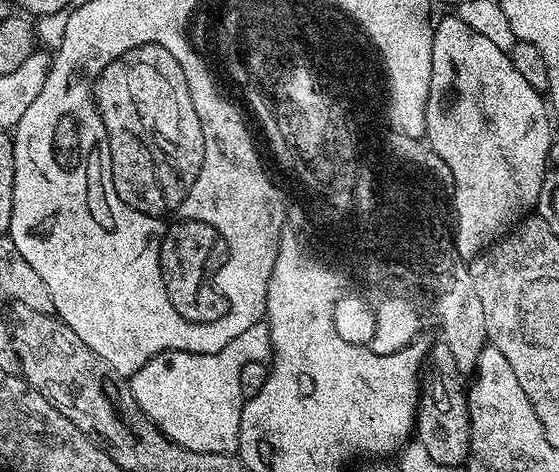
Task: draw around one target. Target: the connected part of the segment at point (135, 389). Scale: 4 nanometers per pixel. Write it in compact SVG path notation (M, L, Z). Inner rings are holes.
M268 321L251 324L227 348L214 354L165 350L128 379L127 389L140 413L160 433L191 452L231 454L237 450L233 394L239 391L239 372L248 362L268 363L273 357Z

